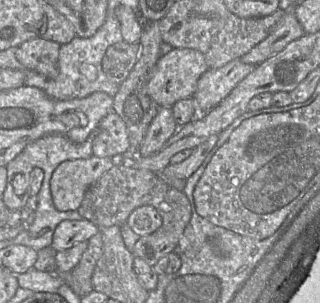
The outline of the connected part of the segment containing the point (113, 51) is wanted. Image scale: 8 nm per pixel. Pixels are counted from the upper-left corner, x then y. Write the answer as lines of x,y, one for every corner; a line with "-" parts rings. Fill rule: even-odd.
121,41
109,46
102,59
102,70
107,79
121,86
136,64
139,51
139,43

